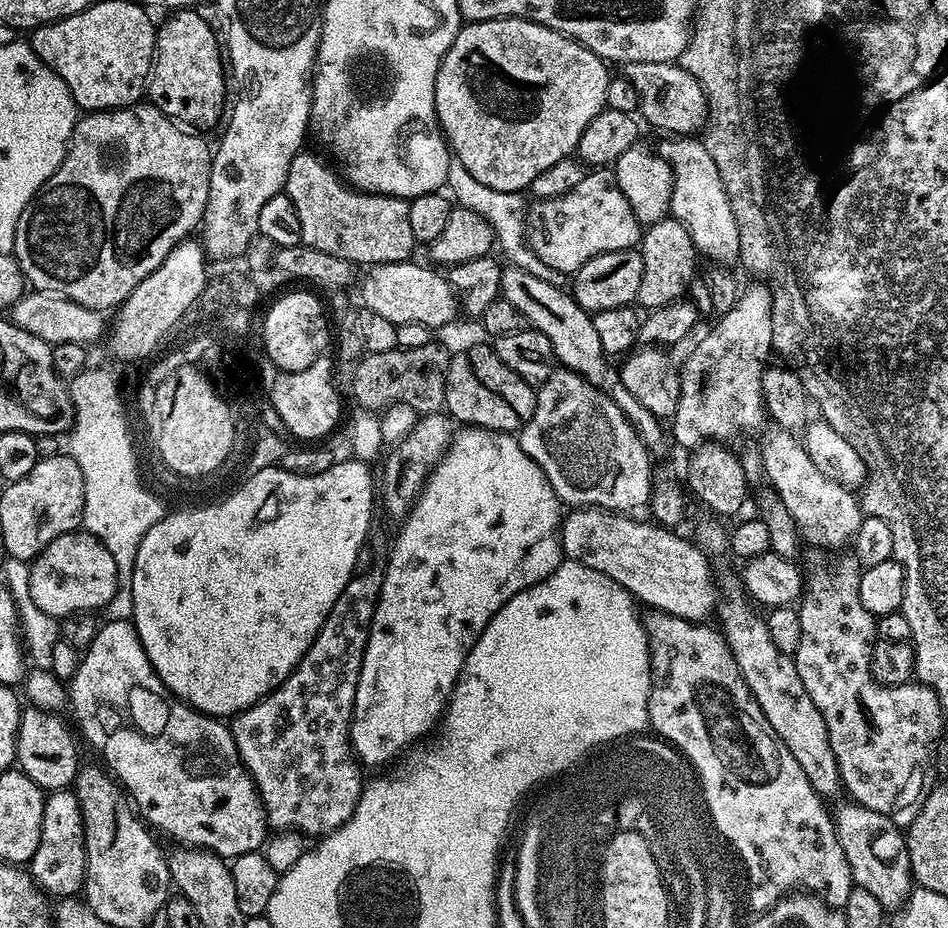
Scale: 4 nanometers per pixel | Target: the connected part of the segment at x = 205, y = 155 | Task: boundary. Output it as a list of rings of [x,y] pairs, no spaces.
[[[137,102],[130,108],[92,110],[81,115],[72,131],[72,141],[68,143],[68,153],[64,155],[64,160],[58,166],[58,170],[54,170],[51,178],[38,189],[36,197],[26,206],[26,210],[22,210],[22,218],[18,218],[14,255],[20,264],[20,271],[24,273],[25,281],[35,291],[64,297],[101,314],[107,313],[107,308],[119,309],[125,298],[151,272],[158,270],[158,266],[162,266],[162,262],[176,249],[177,244],[189,239],[195,233],[192,231],[195,228],[197,231],[201,227],[210,190],[213,149],[210,144],[208,148],[207,142],[200,136],[203,135],[181,126],[172,117],[159,112],[148,102]]]

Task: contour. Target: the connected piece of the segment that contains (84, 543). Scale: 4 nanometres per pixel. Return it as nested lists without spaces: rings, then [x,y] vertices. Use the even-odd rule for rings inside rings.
[[[87,530],[67,532],[50,542],[31,561],[29,594],[38,610],[63,618],[75,612],[96,612],[107,607],[116,589],[116,567],[110,550]]]

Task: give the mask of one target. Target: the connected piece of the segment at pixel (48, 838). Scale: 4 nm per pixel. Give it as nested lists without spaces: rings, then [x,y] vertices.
[[[60,788],[57,792],[48,792],[42,810],[42,838],[30,862],[32,879],[49,897],[72,898],[83,893],[87,865],[84,819],[75,791]]]

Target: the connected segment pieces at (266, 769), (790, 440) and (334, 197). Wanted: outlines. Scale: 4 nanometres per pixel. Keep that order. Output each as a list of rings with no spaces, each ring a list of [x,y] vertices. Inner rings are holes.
[[[372,564],[368,569],[357,571],[351,580],[346,582],[346,586],[342,590],[342,594],[338,594],[338,602],[334,602],[334,606],[330,610],[330,614],[326,614],[326,622],[322,622],[322,626],[318,630],[318,634],[314,638],[314,642],[310,646],[310,650],[303,658],[300,659],[300,665],[285,678],[280,687],[274,689],[268,696],[263,696],[256,704],[251,704],[245,708],[243,712],[236,713],[231,717],[230,727],[232,737],[236,743],[236,749],[240,755],[241,762],[252,776],[252,780],[256,783],[256,791],[260,793],[260,801],[264,803],[264,811],[266,819],[273,829],[276,830],[293,830],[305,837],[316,836],[315,838],[323,838],[330,832],[342,827],[356,809],[356,803],[360,800],[360,793],[363,791],[365,781],[360,780],[360,771],[362,765],[354,755],[352,750],[352,707],[354,706],[354,698],[356,697],[356,687],[358,686],[358,678],[362,670],[362,662],[364,661],[364,651],[368,645],[368,631],[372,625],[374,618],[374,610],[376,603],[380,601],[380,591],[382,590],[382,582],[384,581],[385,565]]]
[[[768,426],[764,441],[760,444],[760,460],[764,463],[767,483],[786,502],[786,510],[794,514],[794,522],[802,529],[808,541],[818,540],[824,544],[842,544],[855,537],[862,519],[860,501],[851,496],[845,485],[831,481],[810,460],[801,437],[779,426]]]
[[[302,150],[290,162],[288,180],[282,191],[294,202],[302,221],[302,241],[314,250],[350,259],[359,266],[399,264],[407,261],[412,248],[417,247],[410,231],[408,201],[398,196],[377,196],[361,192],[347,183],[335,171],[331,172],[316,156]]]

